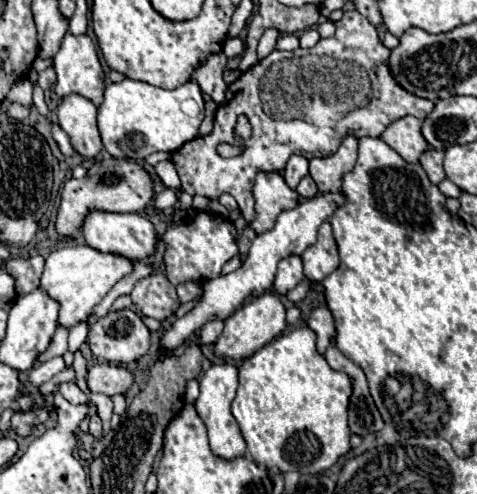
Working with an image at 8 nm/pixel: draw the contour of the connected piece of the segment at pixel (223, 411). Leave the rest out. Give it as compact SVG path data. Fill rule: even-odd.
M232 362L212 364L200 380L200 396L196 400L196 410L208 428L210 448L220 458L236 458L236 456L246 454L246 442L244 442L242 432L230 412L230 404L236 396L236 388L238 388L238 368Z

